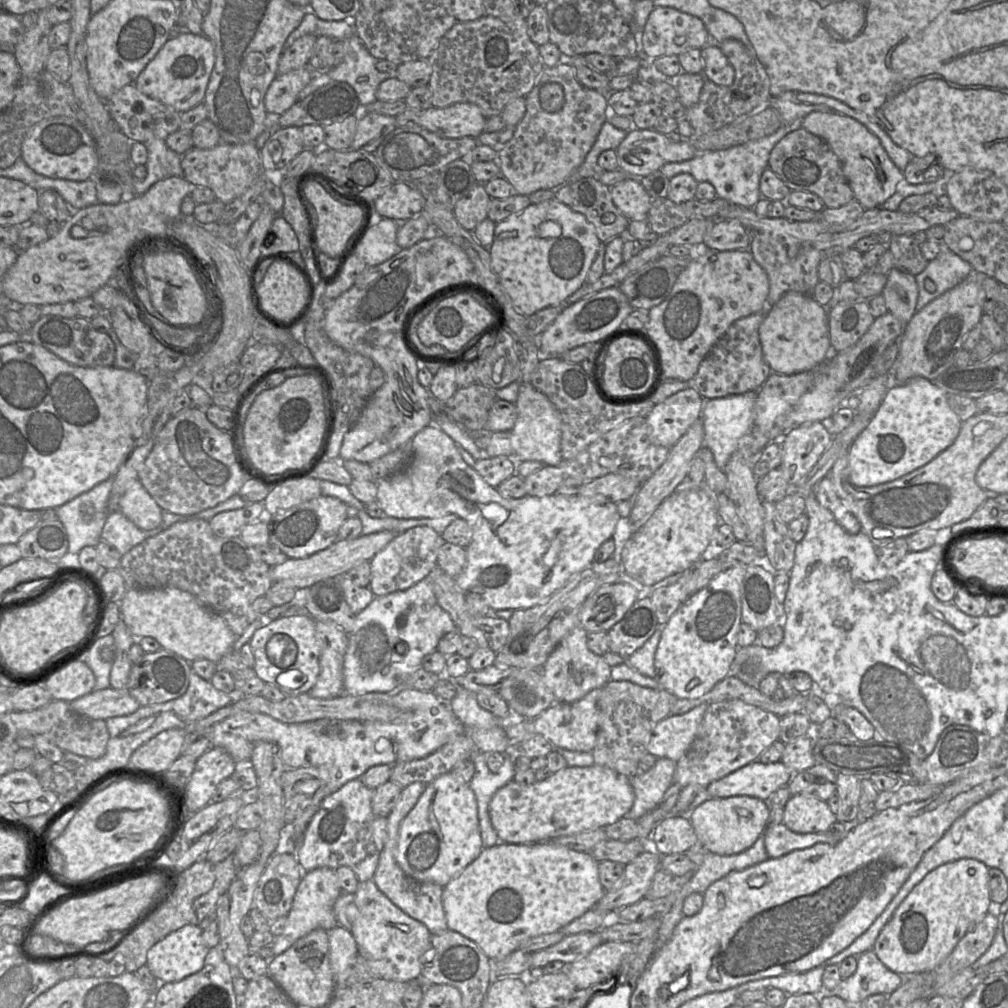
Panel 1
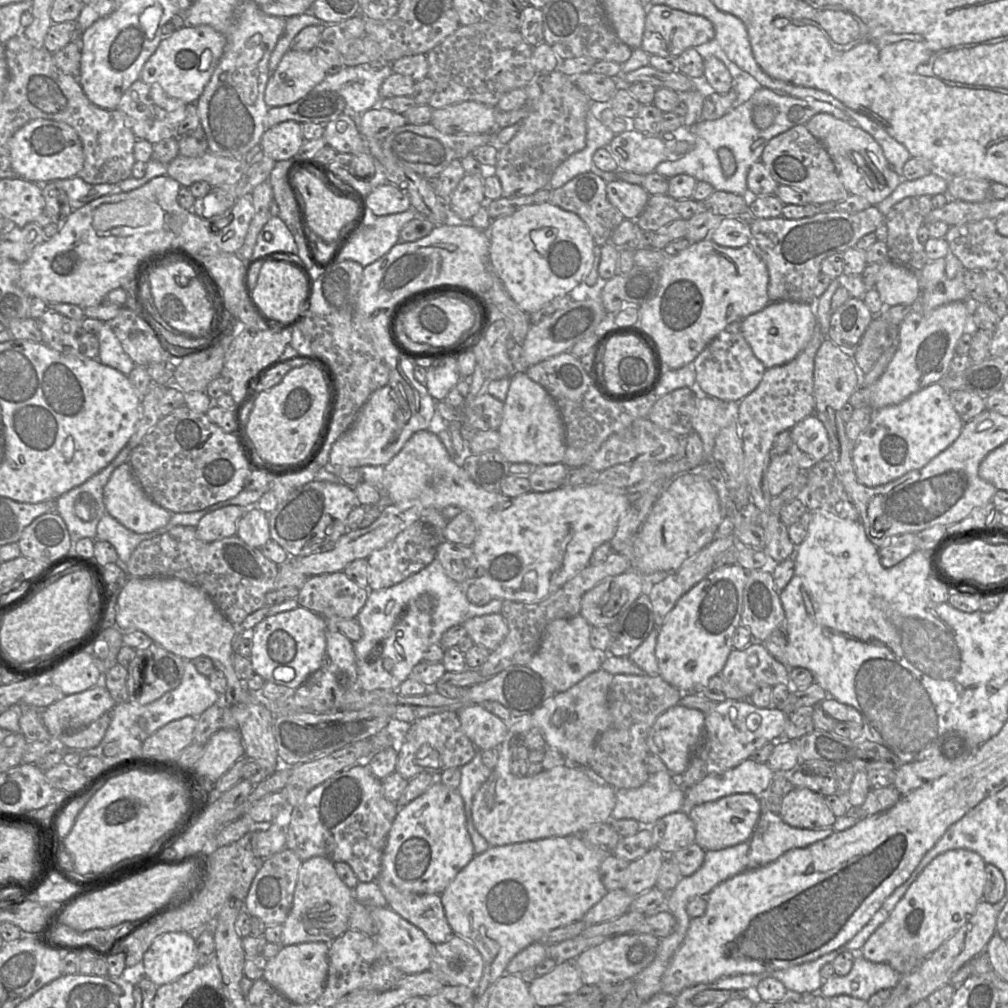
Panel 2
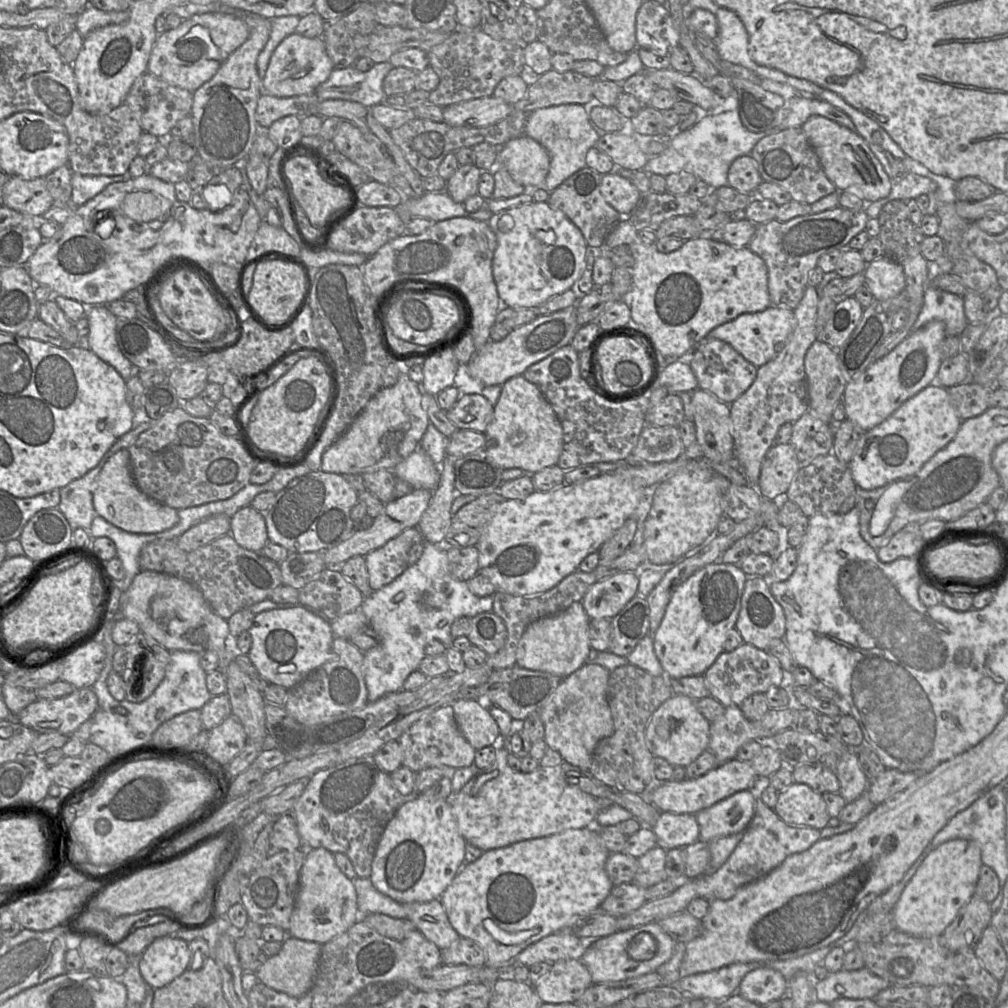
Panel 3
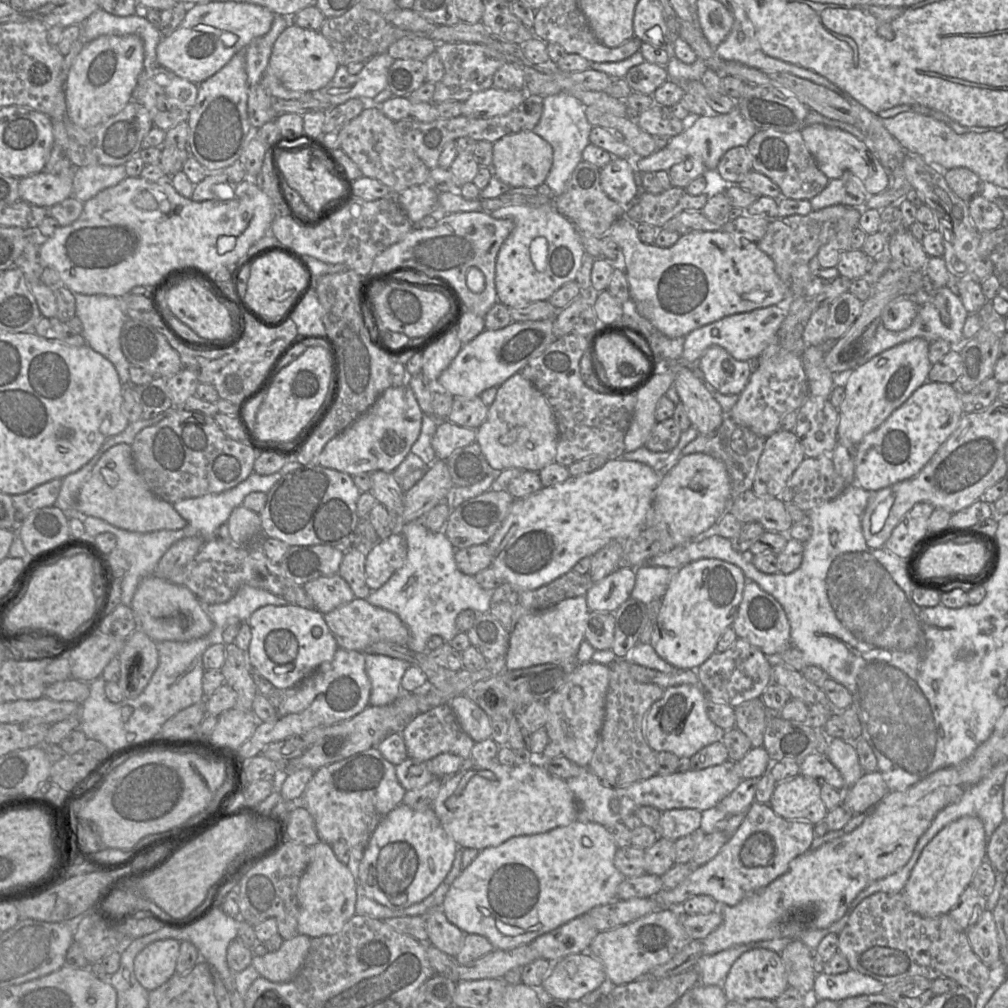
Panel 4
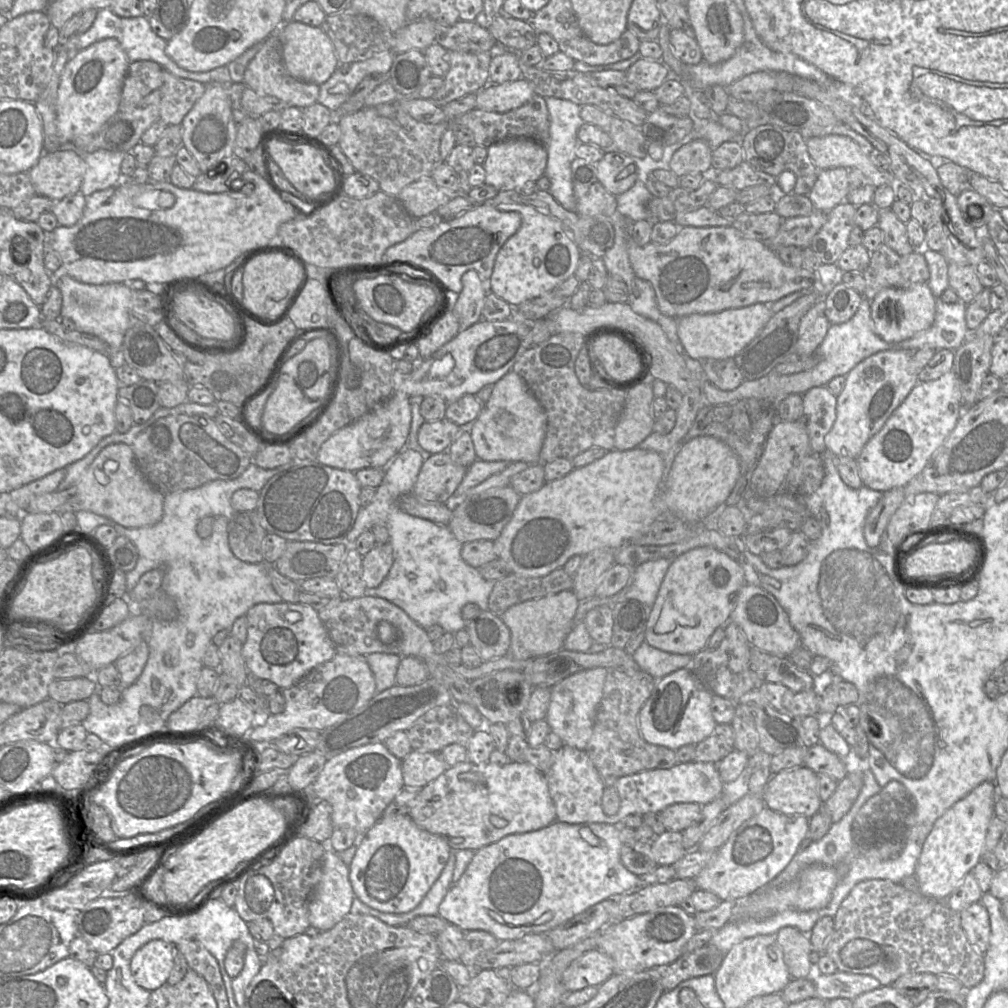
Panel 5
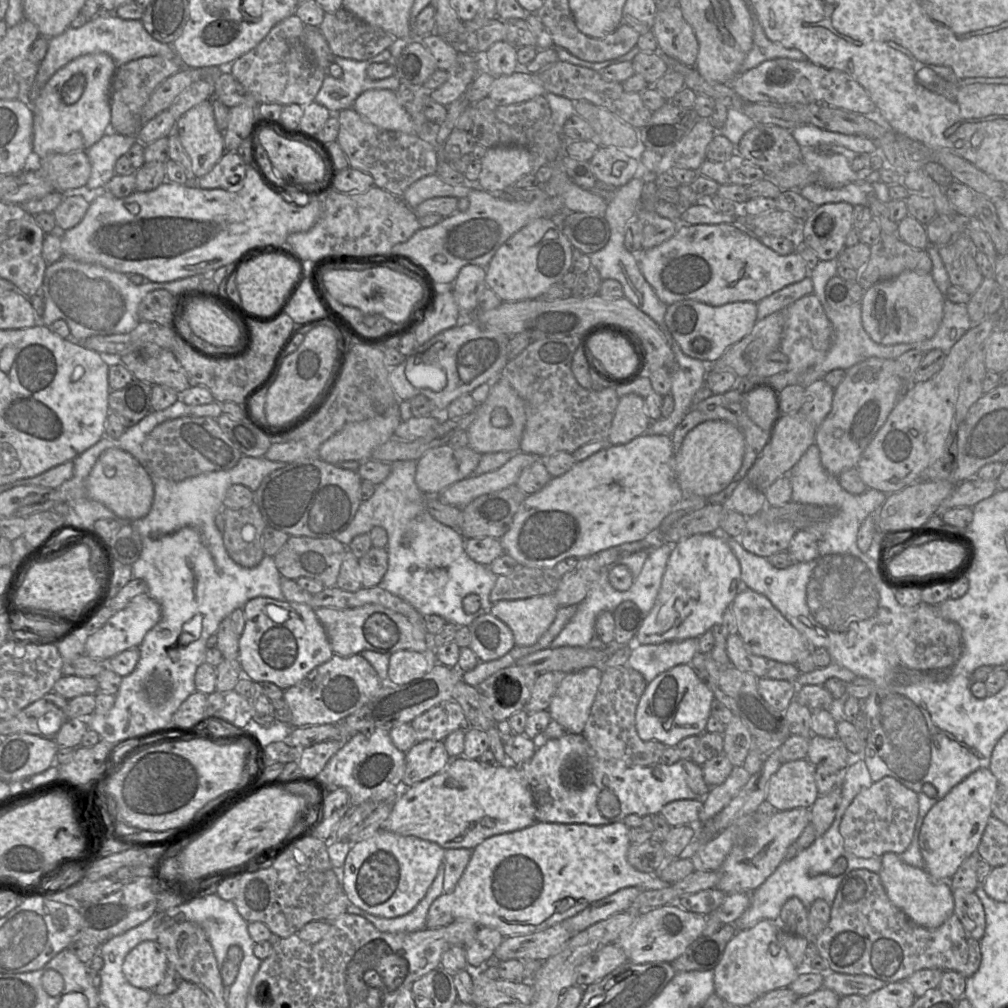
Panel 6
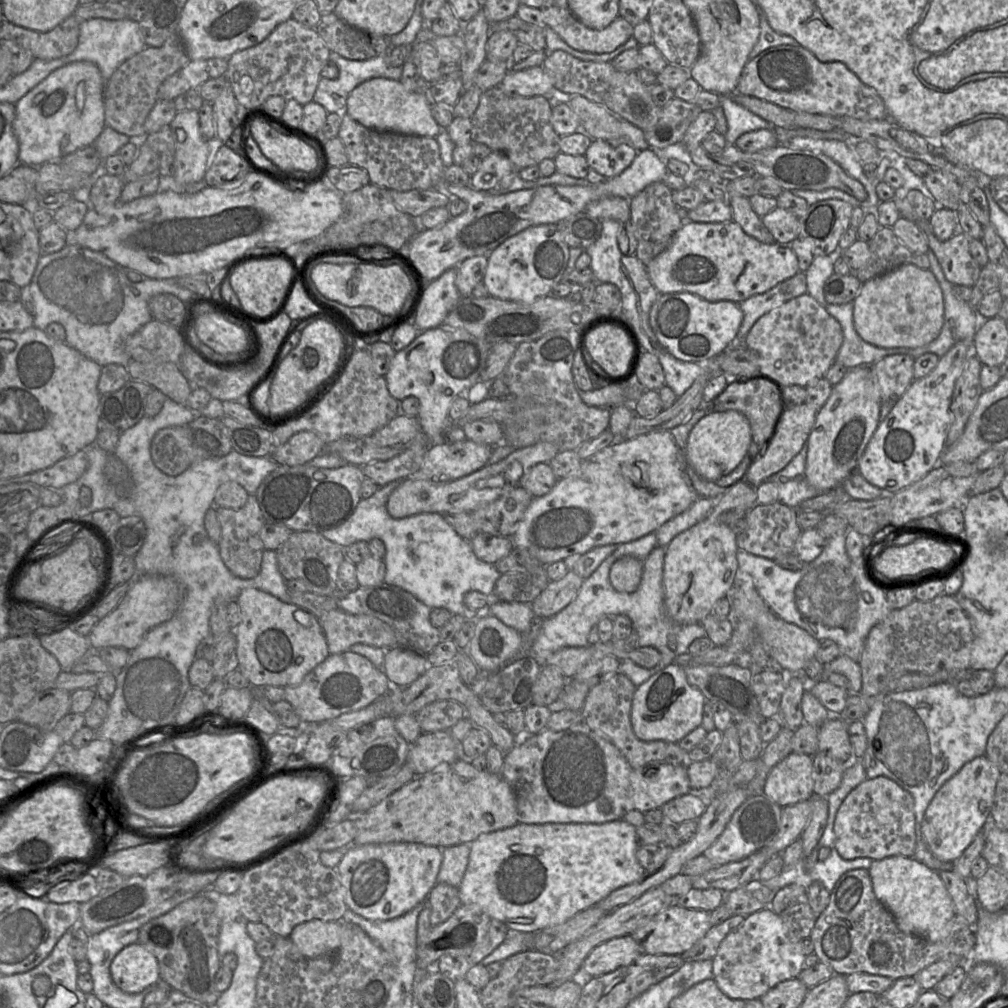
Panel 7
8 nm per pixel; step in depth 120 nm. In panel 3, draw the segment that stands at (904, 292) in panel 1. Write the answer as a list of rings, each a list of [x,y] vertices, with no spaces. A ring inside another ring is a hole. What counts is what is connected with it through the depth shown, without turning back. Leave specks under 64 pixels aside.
[[[885,256],[868,263],[863,273],[864,285],[877,300],[891,299],[905,290],[906,281],[902,265]]]

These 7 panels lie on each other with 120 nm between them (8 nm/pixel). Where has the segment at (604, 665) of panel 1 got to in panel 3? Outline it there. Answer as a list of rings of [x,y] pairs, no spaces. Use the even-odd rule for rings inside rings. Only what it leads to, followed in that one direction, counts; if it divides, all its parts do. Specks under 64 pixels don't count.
[[[581,601],[565,610],[529,624],[522,634],[516,653],[516,666],[548,672],[565,678],[588,661],[591,645],[588,637],[590,617]]]

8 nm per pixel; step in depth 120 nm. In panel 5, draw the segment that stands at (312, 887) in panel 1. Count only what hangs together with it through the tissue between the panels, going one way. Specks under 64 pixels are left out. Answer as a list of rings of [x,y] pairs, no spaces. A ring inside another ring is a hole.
[[[327,847],[322,873],[308,904],[310,926],[321,932],[333,928],[350,913],[354,897],[349,866]]]

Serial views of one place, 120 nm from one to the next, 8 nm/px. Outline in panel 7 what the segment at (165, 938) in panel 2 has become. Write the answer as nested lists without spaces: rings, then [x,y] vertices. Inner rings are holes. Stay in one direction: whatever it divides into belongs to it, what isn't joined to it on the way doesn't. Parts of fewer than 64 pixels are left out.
[[[138,943],[126,946],[114,957],[110,973],[114,984],[129,994],[141,993],[160,981],[156,957]]]

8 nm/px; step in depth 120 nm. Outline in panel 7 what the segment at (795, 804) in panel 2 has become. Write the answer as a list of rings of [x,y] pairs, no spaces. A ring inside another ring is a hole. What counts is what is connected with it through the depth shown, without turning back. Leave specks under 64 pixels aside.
[[[791,752],[769,772],[762,793],[785,807],[815,797],[812,756]]]

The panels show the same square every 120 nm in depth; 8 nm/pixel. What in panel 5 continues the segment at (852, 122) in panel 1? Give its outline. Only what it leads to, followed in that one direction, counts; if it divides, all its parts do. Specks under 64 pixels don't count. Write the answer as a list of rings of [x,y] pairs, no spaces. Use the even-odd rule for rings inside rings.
[[[840,135],[812,137],[806,140],[809,156],[818,170],[837,167],[859,169],[875,188],[895,183],[890,171],[878,169],[871,158],[851,138]]]

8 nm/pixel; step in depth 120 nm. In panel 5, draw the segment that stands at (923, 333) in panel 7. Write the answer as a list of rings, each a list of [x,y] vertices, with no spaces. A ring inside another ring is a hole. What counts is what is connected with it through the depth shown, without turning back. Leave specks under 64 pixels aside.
[[[917,283],[906,288],[887,288],[871,301],[871,317],[877,334],[886,342],[895,343],[928,329],[935,318],[936,298],[928,283]]]

